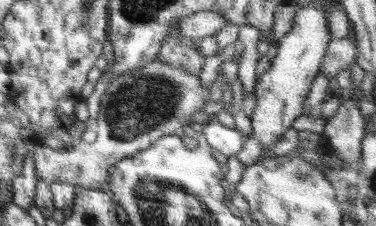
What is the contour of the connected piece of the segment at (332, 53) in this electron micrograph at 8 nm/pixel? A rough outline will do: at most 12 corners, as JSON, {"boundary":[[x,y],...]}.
{"boundary":[[354,37],[333,39],[320,74],[334,78],[357,61]]}

